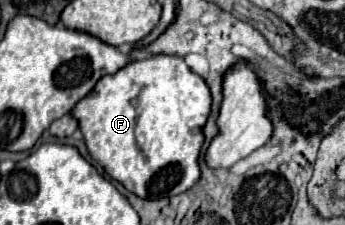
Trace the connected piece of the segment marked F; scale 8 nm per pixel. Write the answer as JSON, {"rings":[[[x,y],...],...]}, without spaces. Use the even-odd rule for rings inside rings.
{"rings":[[[154,54],[120,68],[116,74],[106,74],[74,108],[72,116],[84,134],[88,154],[106,170],[106,174],[138,198],[158,200],[186,192],[198,178],[198,154],[202,148],[202,126],[210,114],[212,96],[202,76],[190,72],[184,58],[170,54]]]}

